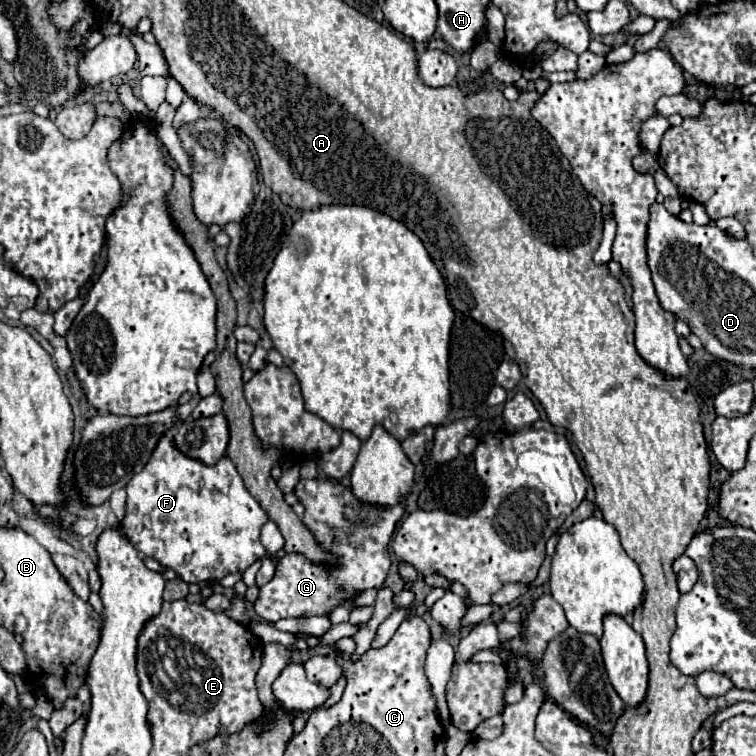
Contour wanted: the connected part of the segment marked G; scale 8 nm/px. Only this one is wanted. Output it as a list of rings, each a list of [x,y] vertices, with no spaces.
[[[300,480],[294,492],[306,508],[302,522],[312,530],[318,544],[340,556],[340,568],[332,572],[332,568],[320,568],[300,554],[286,554],[276,566],[274,578],[260,586],[260,594],[254,602],[256,614],[266,622],[276,622],[280,618],[326,616],[334,606],[348,600],[352,592],[380,588],[392,564],[388,544],[396,522],[404,514],[404,504],[392,508],[360,504],[350,488],[344,488],[334,480]]]

